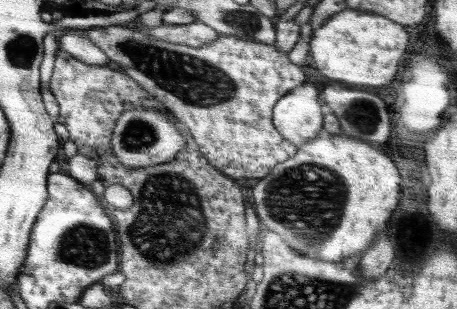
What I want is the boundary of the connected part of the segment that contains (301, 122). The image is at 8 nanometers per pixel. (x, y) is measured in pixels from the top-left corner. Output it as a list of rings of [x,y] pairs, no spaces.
[[[304,82],[300,87],[291,90],[287,95],[280,98],[273,107],[273,126],[276,131],[290,143],[304,145],[311,139],[316,139],[323,131],[323,120],[321,105],[318,103],[321,94],[318,93],[316,85]]]

